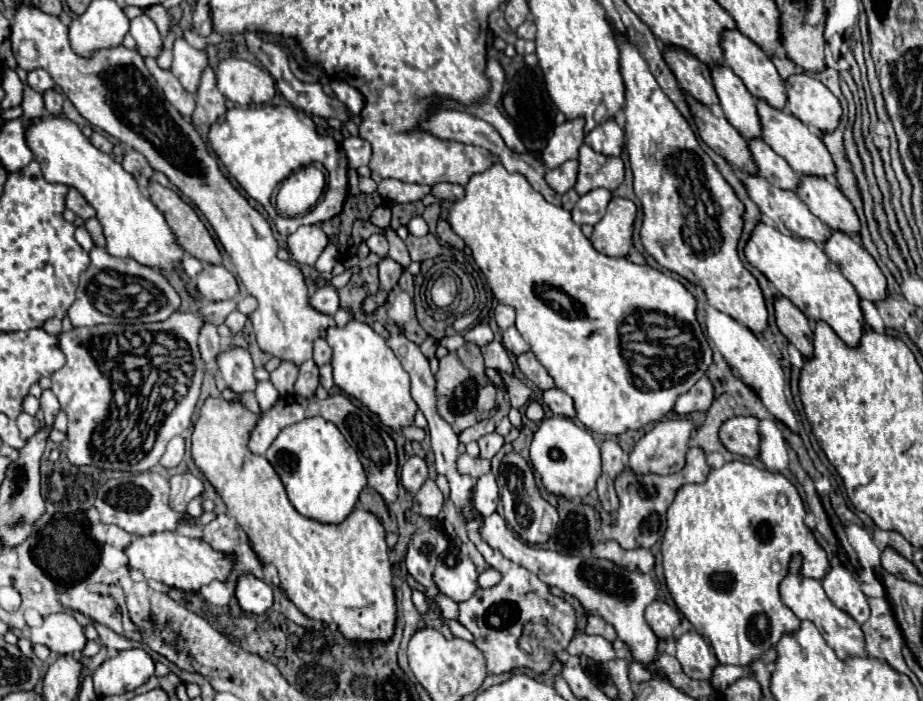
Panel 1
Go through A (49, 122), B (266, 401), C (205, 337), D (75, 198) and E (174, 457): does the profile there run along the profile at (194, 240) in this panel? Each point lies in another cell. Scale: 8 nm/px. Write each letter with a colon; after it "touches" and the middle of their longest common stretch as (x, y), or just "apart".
A: touches (165, 221)
B: apart
C: apart
D: apart
E: apart

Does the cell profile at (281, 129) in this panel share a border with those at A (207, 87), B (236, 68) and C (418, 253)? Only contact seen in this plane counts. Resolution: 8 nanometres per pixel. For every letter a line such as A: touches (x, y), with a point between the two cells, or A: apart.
A: touches (218, 117)
B: touches (252, 105)
C: apart

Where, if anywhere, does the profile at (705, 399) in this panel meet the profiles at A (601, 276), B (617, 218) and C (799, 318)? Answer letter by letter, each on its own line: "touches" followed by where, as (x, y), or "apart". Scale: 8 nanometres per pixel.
A: touches (683, 393)
B: apart
C: apart

